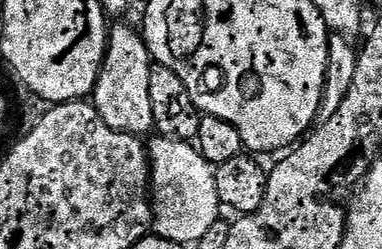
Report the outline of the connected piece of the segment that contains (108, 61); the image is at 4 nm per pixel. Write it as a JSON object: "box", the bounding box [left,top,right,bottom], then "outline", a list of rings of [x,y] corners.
{"box":[91,25,153,134],"outline":[[[127,25],[114,27],[109,33],[109,47],[105,50],[105,60],[101,63],[101,72],[97,75],[97,85],[91,93],[91,103],[97,113],[111,126],[120,132],[134,134],[152,133],[153,120],[151,94],[148,93],[148,79],[151,78],[153,64],[145,37]]]}

